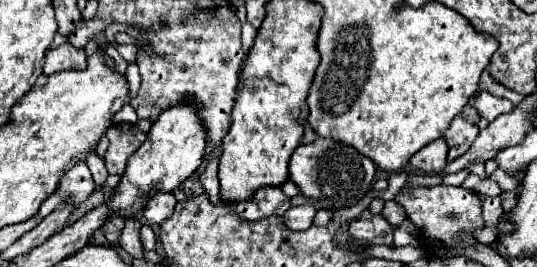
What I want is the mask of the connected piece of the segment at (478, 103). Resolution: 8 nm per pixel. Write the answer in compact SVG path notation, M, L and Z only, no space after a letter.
M482 91L478 97L472 99L472 107L480 113L480 117L486 117L488 121L492 121L494 117L514 111L514 103L510 103L508 99L502 97L494 97L488 91Z

